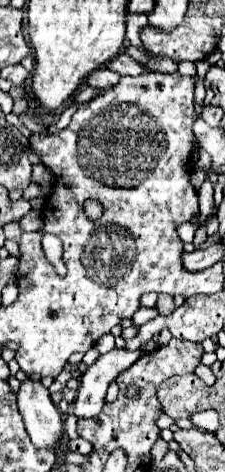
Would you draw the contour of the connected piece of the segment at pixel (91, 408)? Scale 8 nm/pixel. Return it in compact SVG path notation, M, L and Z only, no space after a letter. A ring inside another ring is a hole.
M112 349L106 355L100 355L94 365L80 379L78 397L72 405L72 413L78 419L90 419L102 411L106 389L112 379L116 379L124 369L134 365L134 361L142 355L142 351L126 351Z

